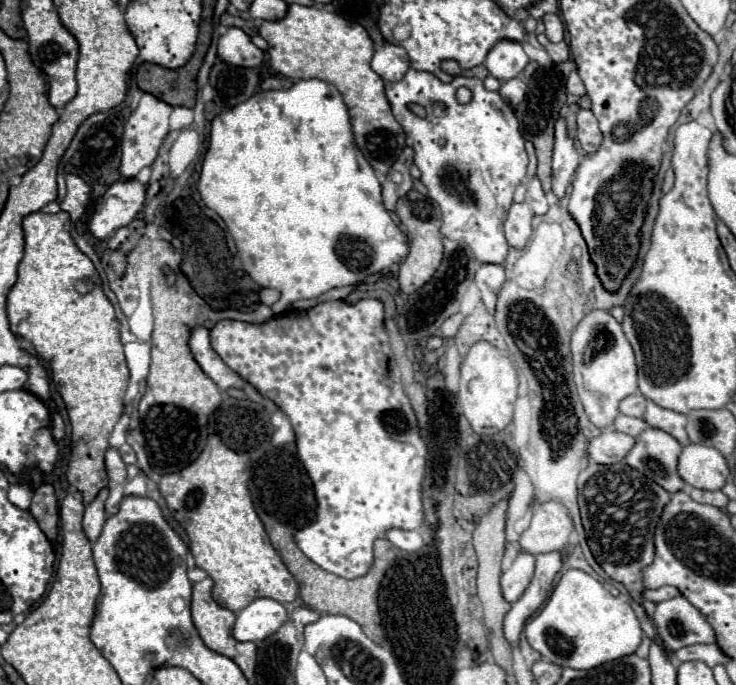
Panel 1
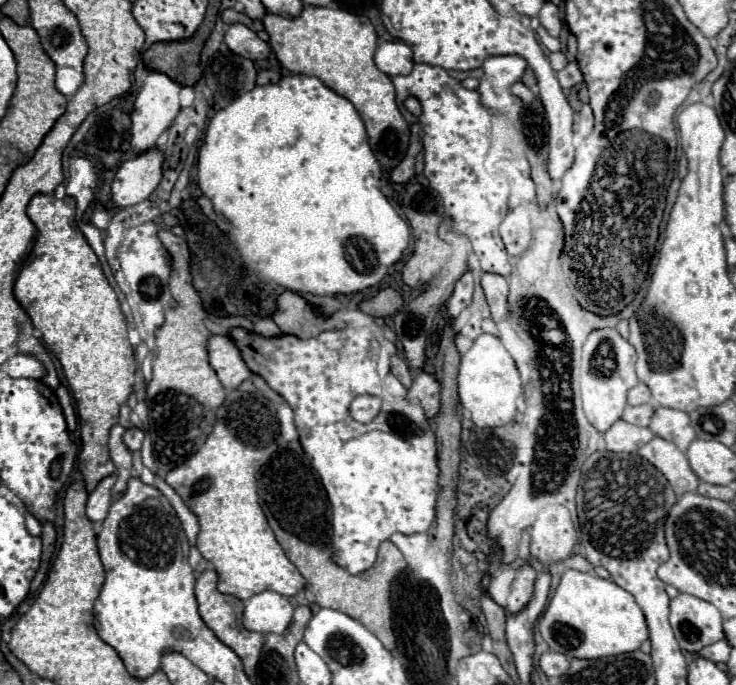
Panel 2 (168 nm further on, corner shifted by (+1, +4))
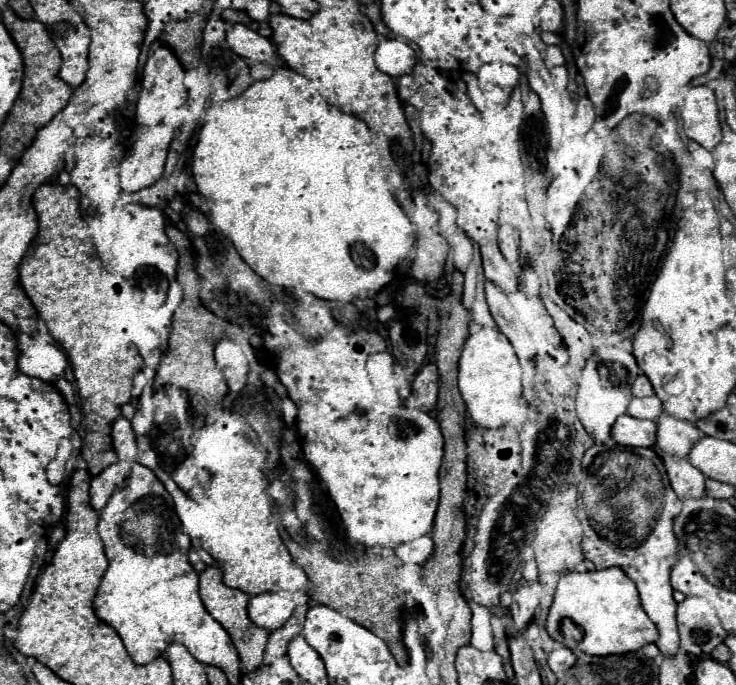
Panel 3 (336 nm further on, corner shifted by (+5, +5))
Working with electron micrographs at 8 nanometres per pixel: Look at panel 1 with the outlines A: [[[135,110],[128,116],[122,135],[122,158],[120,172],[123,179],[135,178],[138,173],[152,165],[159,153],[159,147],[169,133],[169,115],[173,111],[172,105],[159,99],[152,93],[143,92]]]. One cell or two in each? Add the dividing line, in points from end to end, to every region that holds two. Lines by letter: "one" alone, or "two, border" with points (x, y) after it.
A: one

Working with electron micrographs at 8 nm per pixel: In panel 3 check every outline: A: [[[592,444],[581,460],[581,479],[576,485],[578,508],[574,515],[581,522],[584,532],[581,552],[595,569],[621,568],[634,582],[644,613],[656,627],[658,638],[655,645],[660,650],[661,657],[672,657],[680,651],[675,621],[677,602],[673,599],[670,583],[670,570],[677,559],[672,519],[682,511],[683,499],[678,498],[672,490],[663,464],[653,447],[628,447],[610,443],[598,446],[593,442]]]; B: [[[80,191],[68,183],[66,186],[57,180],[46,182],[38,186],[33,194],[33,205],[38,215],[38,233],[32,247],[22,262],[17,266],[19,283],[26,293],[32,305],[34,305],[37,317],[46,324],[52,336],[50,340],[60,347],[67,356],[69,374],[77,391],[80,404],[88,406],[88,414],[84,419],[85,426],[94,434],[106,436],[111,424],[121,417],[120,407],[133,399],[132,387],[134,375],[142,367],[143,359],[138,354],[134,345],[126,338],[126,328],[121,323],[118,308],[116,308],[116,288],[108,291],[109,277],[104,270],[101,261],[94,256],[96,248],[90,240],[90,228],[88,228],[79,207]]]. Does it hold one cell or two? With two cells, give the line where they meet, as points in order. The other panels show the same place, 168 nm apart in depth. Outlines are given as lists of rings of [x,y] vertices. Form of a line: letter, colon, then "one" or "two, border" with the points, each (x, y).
A: one
B: one

